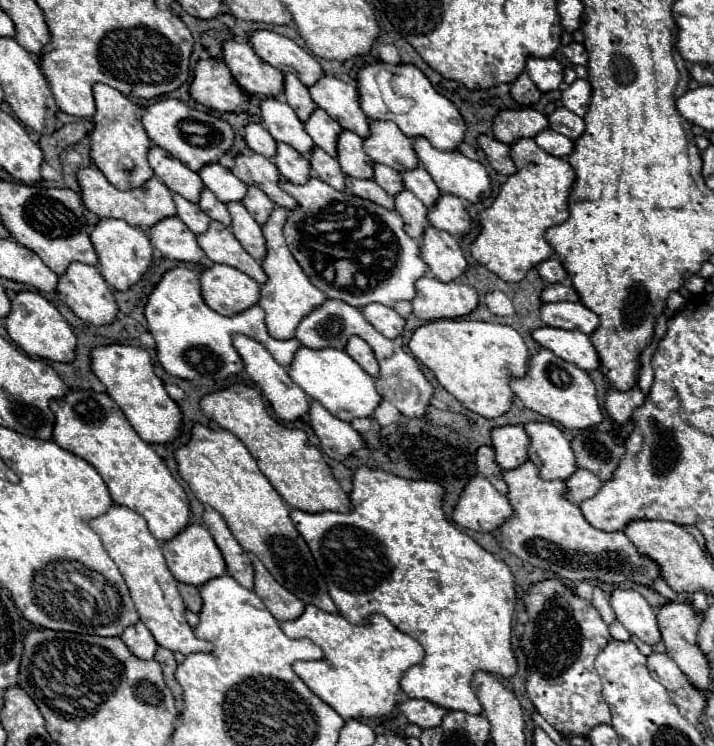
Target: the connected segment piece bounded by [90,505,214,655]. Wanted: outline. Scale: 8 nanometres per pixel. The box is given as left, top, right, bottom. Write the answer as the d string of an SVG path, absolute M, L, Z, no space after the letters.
M112 505L108 509L108 513L96 517L90 521L90 527L94 533L100 535L104 549L108 551L108 555L114 559L114 563L118 565L130 595L134 599L134 605L140 613L140 621L152 631L152 635L156 637L158 645L170 649L170 651L180 651L184 655L190 653L212 653L214 645L198 639L192 631L192 627L186 621L186 605L178 593L178 581L174 579L174 575L170 573L162 549L160 549L160 541L156 541L152 537L152 533L148 531L148 525L144 521L142 515L138 515L136 511L122 507L122 505Z

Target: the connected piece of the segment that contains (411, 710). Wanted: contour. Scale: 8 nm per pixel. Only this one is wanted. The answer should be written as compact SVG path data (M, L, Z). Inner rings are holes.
M406 699L400 705L400 709L404 717L408 719L408 723L416 723L420 729L430 729L430 727L440 725L440 721L446 715L446 709L424 699Z

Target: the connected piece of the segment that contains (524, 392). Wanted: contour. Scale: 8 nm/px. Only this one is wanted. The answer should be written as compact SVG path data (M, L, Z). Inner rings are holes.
M540 349L530 359L526 377L512 379L512 391L528 409L560 423L566 429L588 429L604 419L590 375L584 369L556 357L548 349Z

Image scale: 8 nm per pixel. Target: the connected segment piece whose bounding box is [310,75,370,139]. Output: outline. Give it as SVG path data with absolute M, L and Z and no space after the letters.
M322 77L316 85L310 87L312 99L320 109L324 109L334 121L344 129L358 133L362 139L370 135L370 123L358 101L358 87L336 77Z

